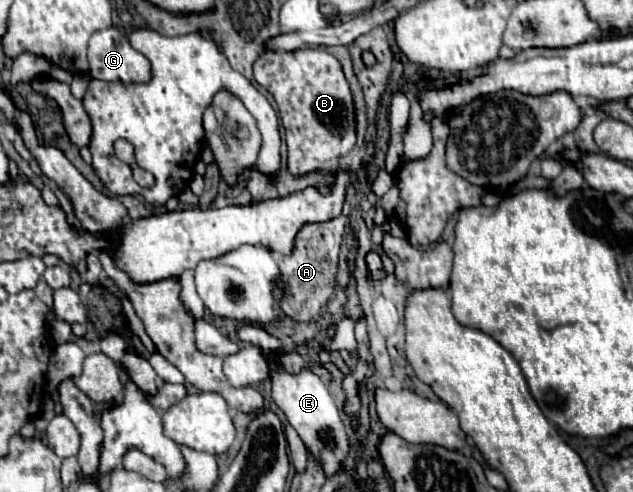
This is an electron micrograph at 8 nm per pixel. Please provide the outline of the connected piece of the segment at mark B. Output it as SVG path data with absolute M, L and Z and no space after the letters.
M324 47L264 51L254 63L254 79L278 101L288 145L288 173L294 177L330 171L324 165L348 155L356 145L356 113L350 83L340 61Z

